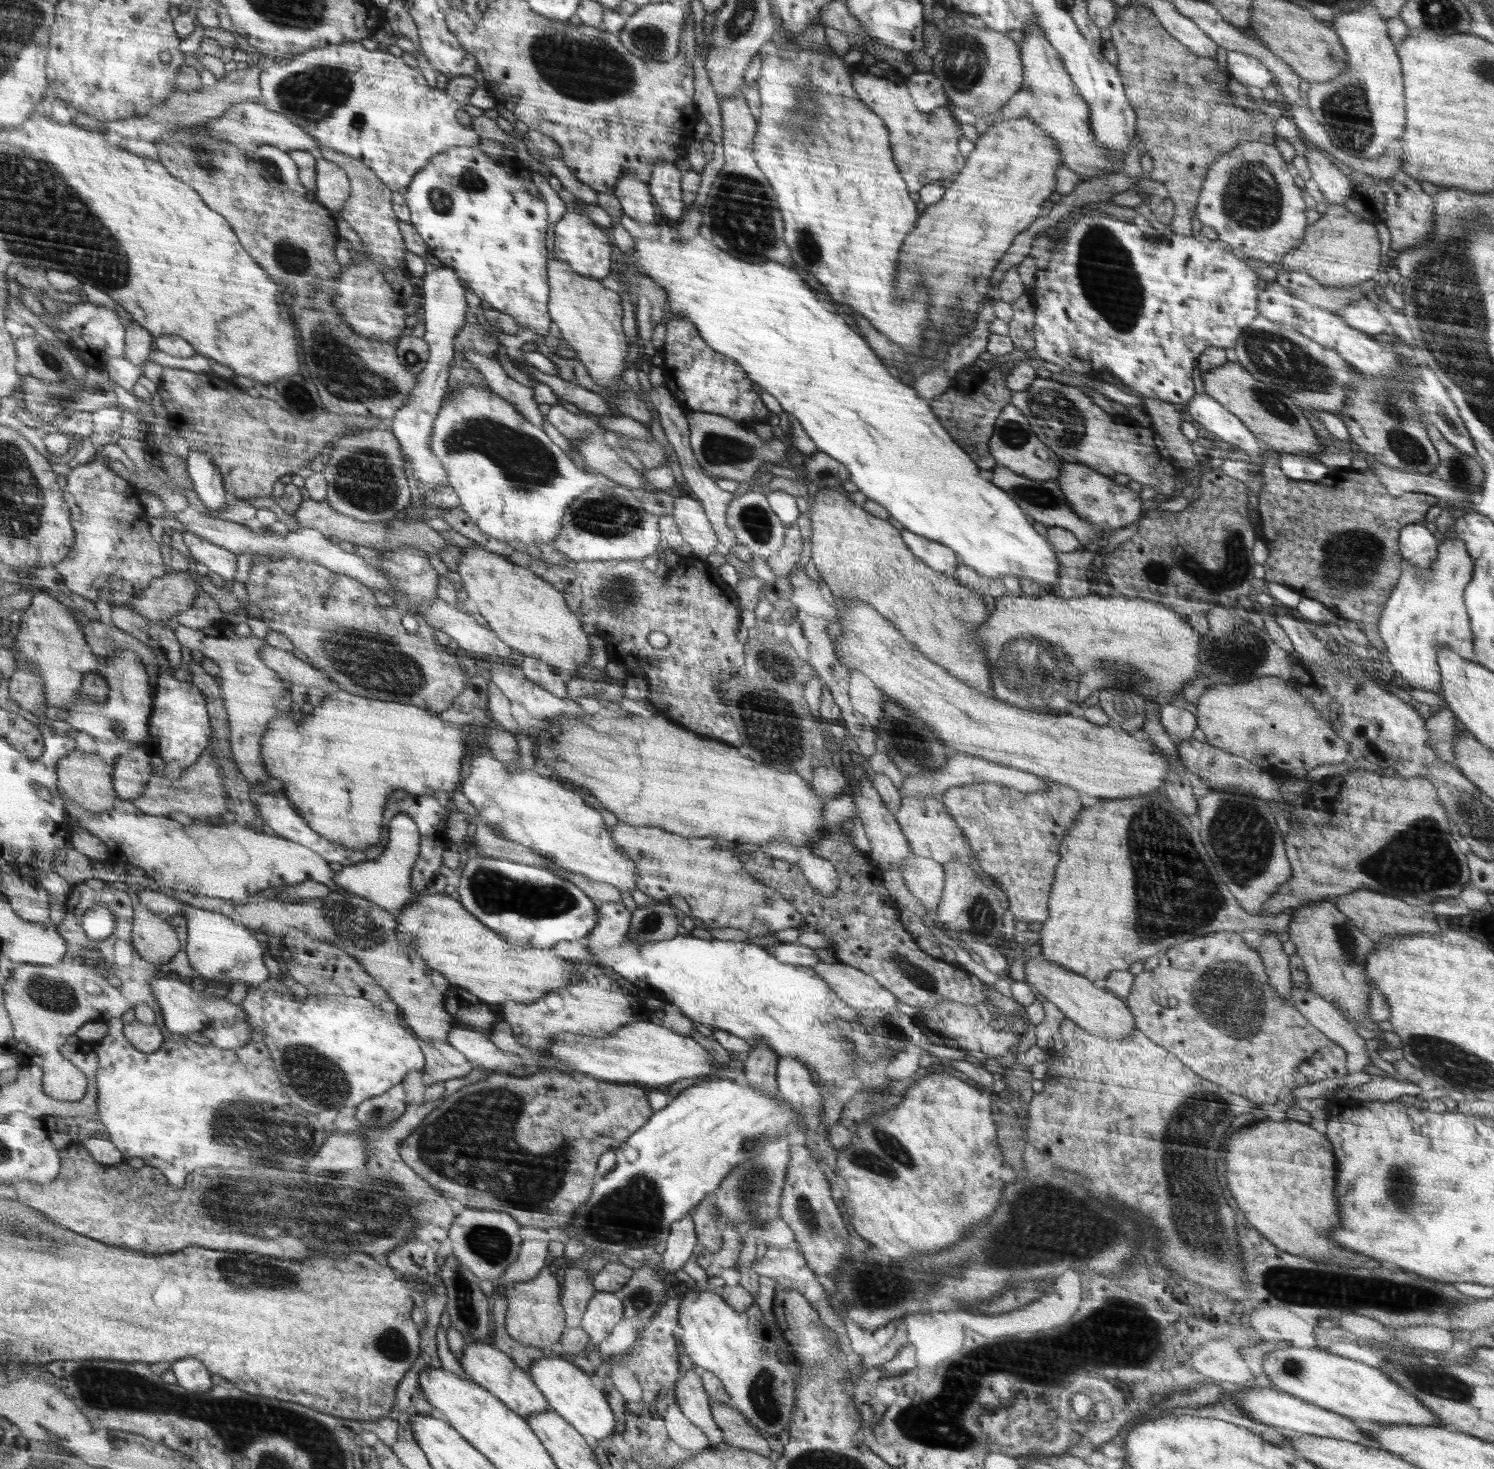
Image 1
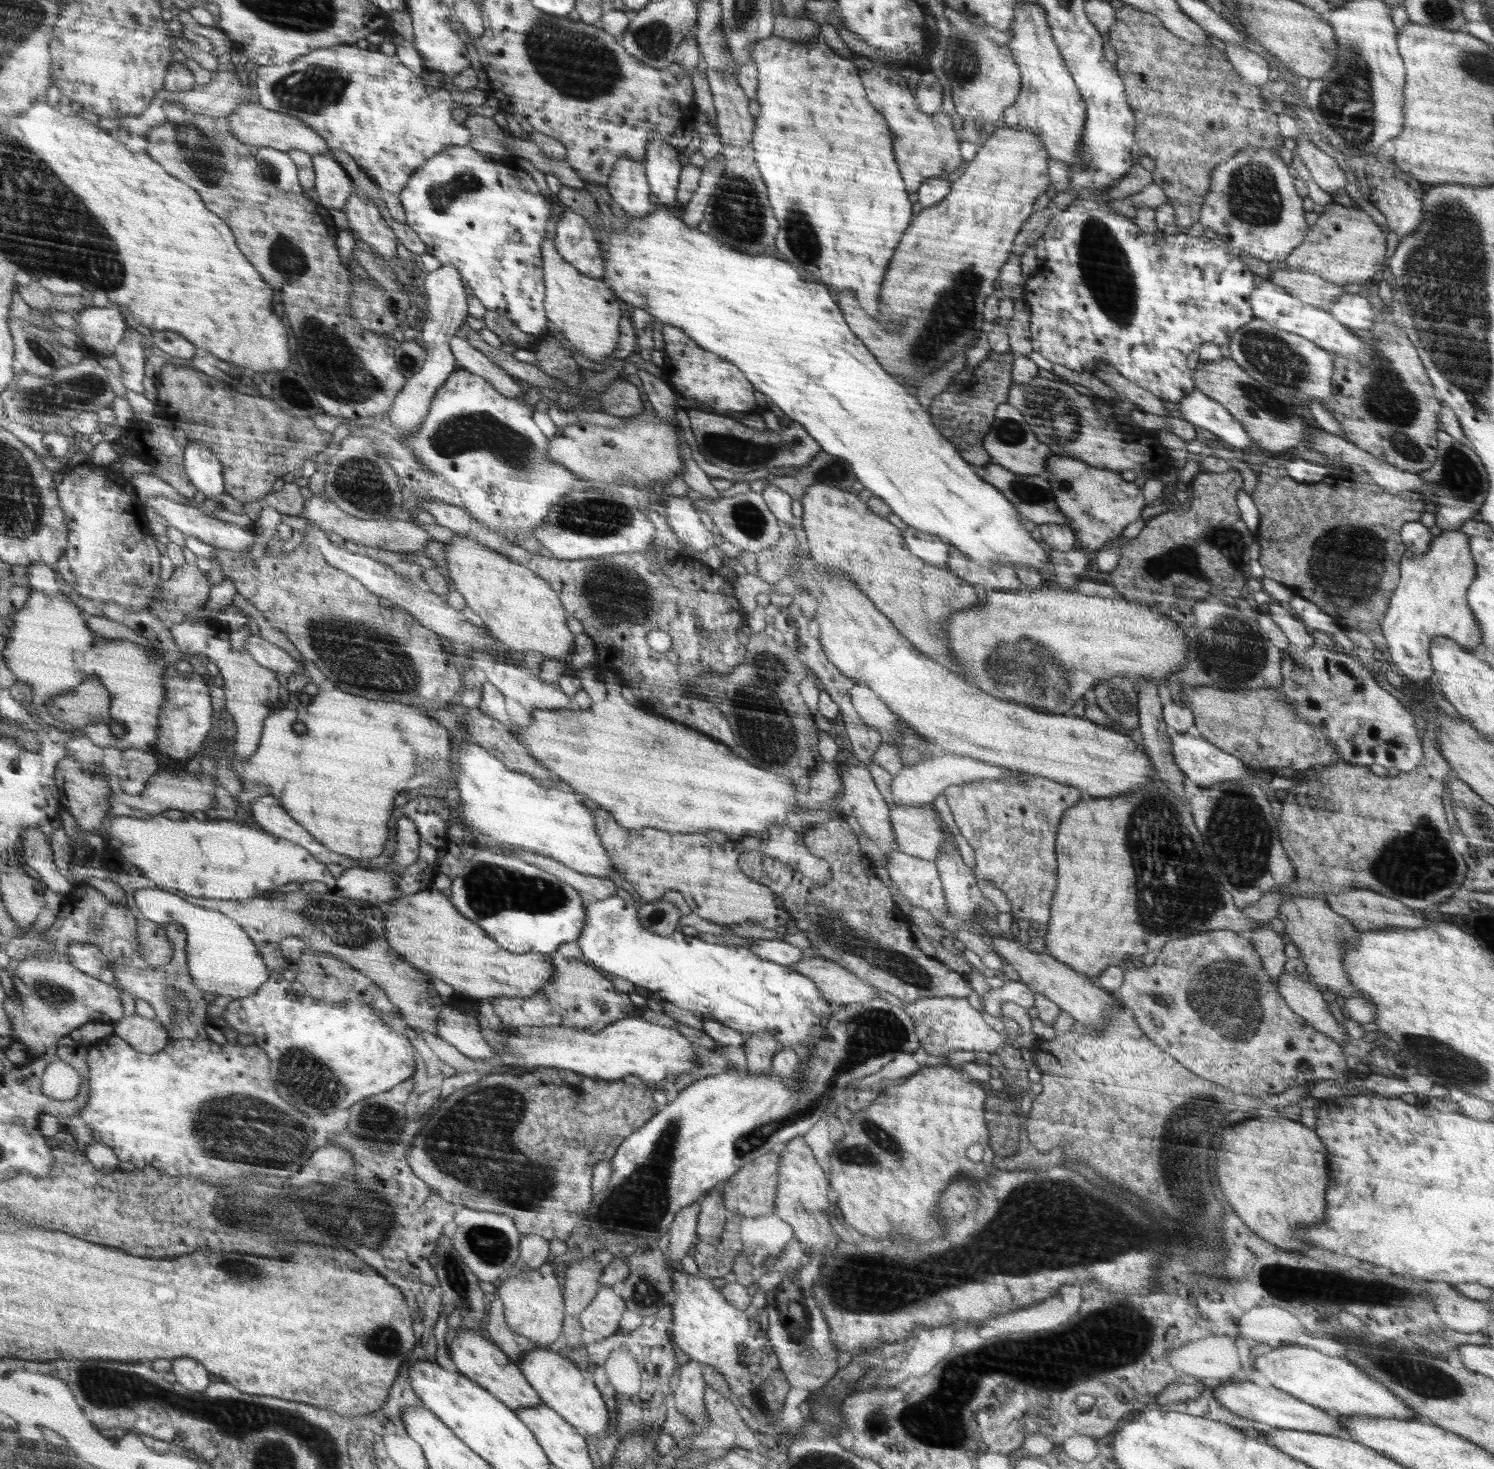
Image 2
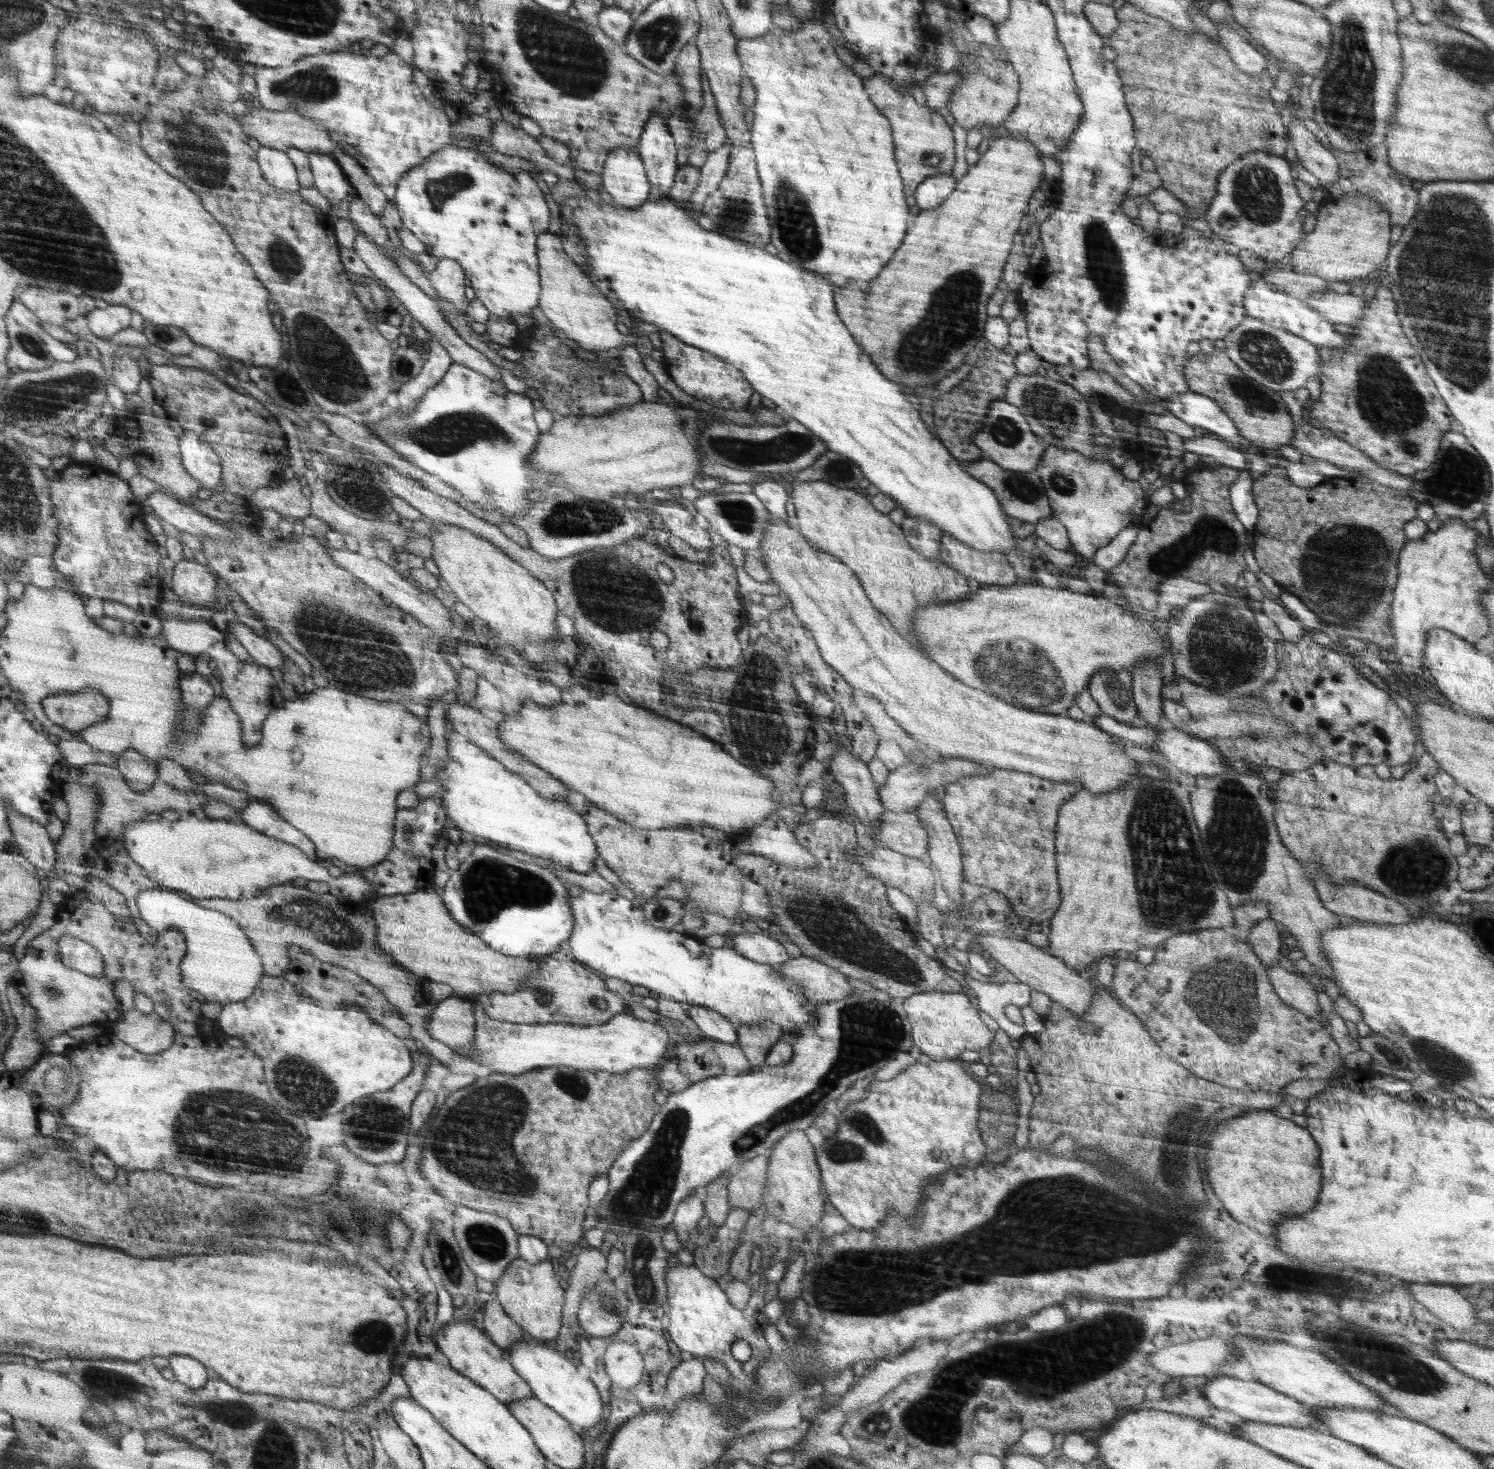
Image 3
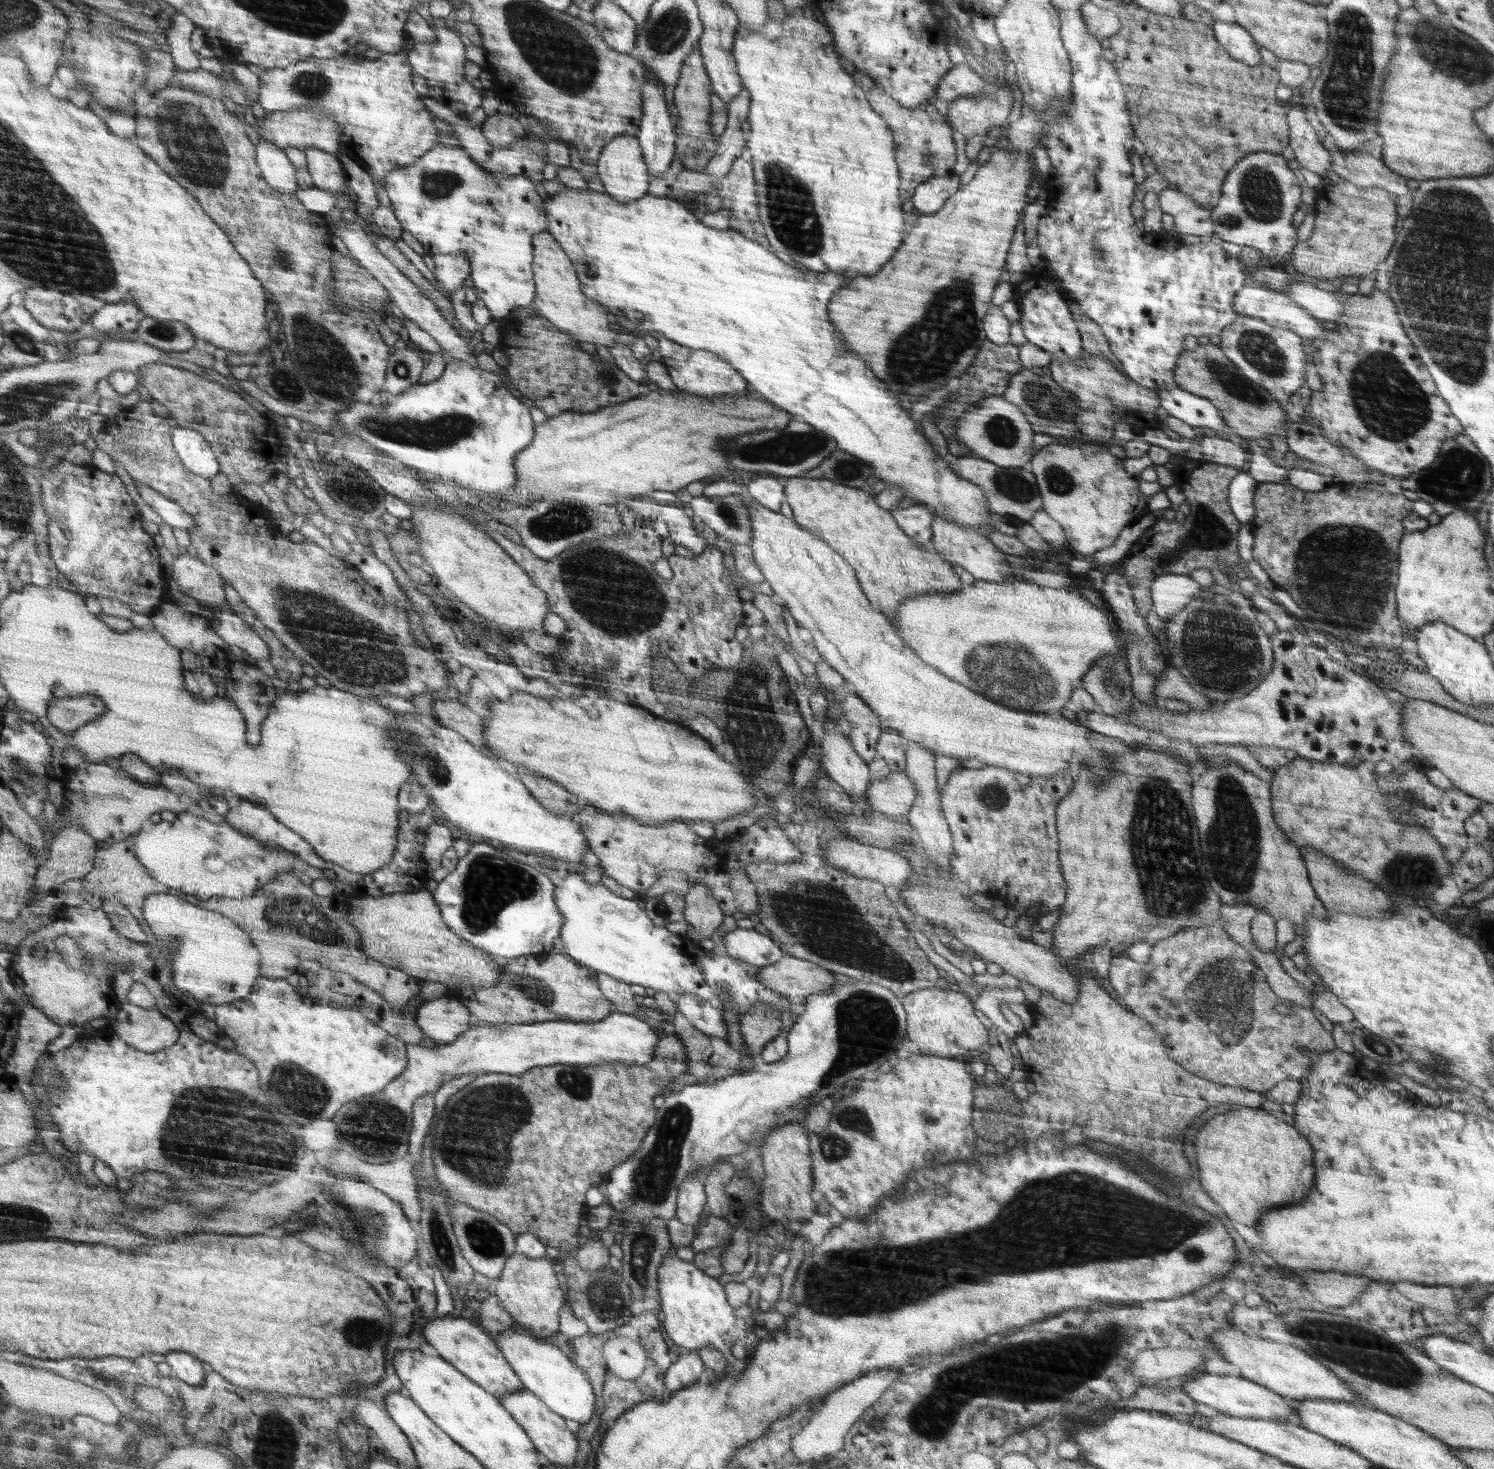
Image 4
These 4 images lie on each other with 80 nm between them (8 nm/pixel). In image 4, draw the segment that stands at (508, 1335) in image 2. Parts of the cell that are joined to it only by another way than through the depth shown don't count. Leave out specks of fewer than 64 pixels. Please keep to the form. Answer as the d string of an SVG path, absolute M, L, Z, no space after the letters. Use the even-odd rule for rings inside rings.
M489 1291L480 1297L480 1324L492 1338L506 1329L513 1329L515 1320L500 1304L499 1298Z

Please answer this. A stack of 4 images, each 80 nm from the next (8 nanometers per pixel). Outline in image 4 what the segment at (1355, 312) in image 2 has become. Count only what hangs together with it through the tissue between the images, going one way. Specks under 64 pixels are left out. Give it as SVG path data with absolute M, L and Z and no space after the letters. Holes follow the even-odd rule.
M1294 281L1289 284L1287 290L1282 291L1320 322L1336 322L1344 312L1344 305L1338 294L1322 290L1314 283Z

